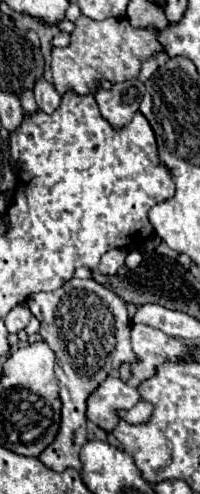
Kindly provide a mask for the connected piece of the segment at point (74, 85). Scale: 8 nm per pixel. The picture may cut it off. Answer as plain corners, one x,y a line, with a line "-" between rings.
79,16
75,20
75,30
71,32
71,44
67,48
51,50
55,90
61,96
65,96
67,92
87,96
95,94
103,80
109,82
131,80
133,76
139,74
143,60
157,50
163,50
163,46
157,42
157,30
133,28
127,18
107,18
95,22
87,16

